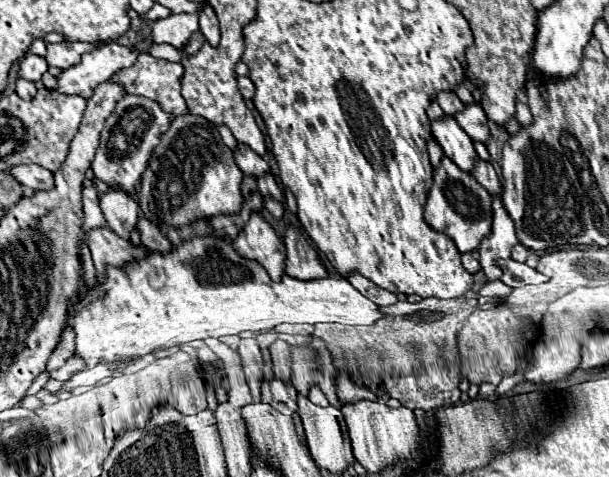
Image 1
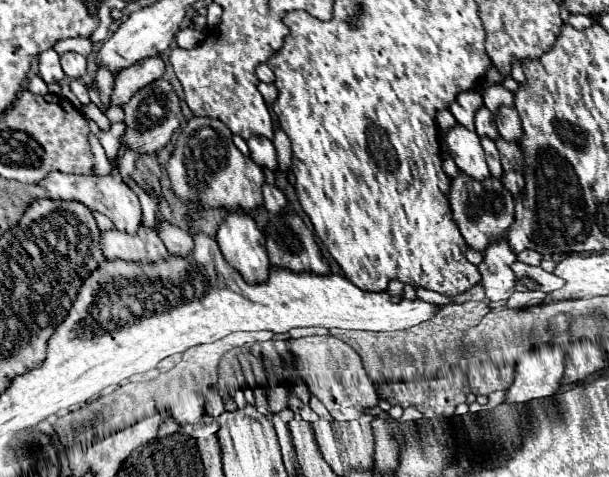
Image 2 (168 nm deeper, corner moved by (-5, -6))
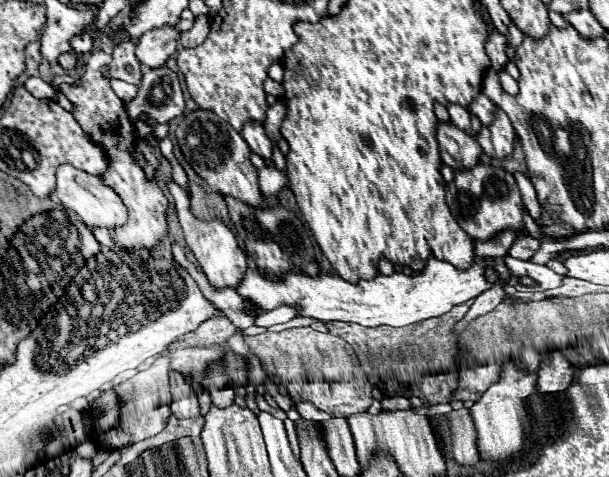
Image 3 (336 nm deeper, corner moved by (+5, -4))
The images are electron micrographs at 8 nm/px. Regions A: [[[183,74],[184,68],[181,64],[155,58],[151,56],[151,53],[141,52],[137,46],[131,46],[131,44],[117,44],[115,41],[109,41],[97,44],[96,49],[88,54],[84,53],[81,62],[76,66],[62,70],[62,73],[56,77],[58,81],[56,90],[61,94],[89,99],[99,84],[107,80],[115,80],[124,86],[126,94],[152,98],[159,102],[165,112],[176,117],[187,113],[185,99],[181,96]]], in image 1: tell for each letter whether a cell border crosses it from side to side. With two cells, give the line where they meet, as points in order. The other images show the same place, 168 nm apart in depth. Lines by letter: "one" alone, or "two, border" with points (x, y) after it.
A: two, border (142, 52), (131, 65), (120, 69), (112, 79)

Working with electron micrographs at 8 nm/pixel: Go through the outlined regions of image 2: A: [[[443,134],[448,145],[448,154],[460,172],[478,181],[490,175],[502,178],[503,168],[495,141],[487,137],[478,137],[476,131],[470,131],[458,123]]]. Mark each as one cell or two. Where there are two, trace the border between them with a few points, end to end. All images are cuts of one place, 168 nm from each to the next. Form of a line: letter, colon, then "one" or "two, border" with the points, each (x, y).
A: two, border (481, 137), (480, 145), (487, 168), (491, 174)

